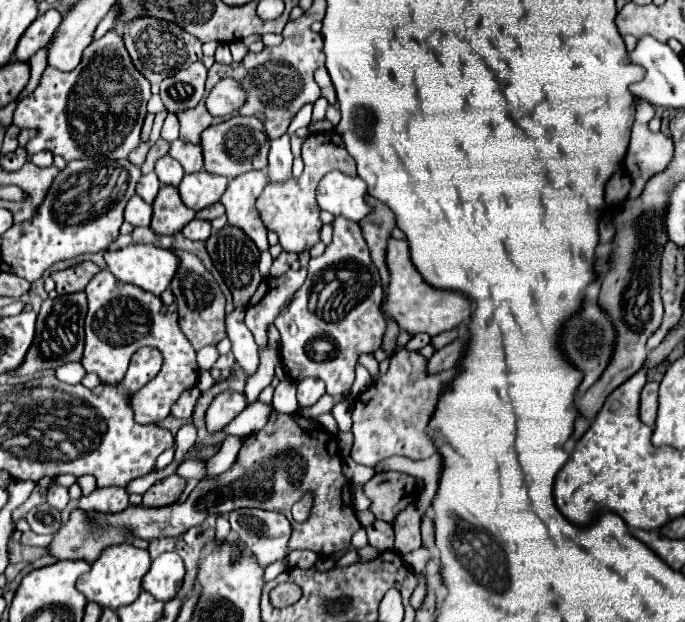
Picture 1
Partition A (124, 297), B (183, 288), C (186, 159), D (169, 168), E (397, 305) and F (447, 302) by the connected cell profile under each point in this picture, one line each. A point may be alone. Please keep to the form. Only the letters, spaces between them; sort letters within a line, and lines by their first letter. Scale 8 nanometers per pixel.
A
B
C
D
E F

